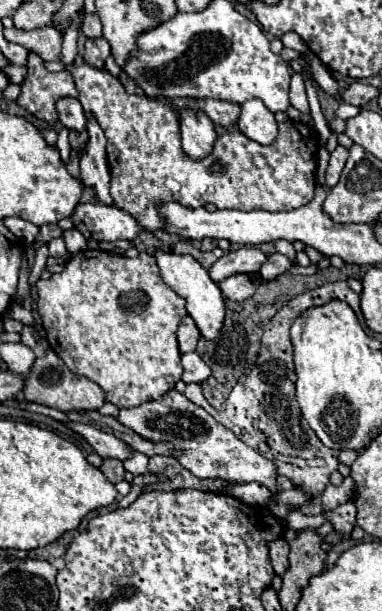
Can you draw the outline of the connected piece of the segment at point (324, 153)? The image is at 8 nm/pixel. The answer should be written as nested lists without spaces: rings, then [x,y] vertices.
[[[320,147],[320,151],[318,151],[318,169],[316,169],[316,181],[318,181],[318,185],[322,185],[324,189],[328,189],[328,185],[324,185],[324,173],[326,173],[328,161],[330,161],[330,153],[328,153],[328,149],[326,149],[326,147]]]

